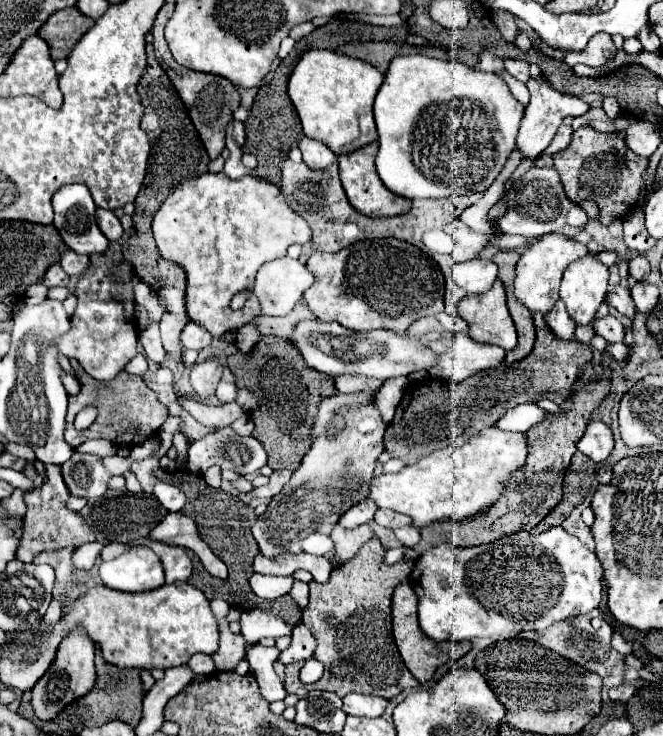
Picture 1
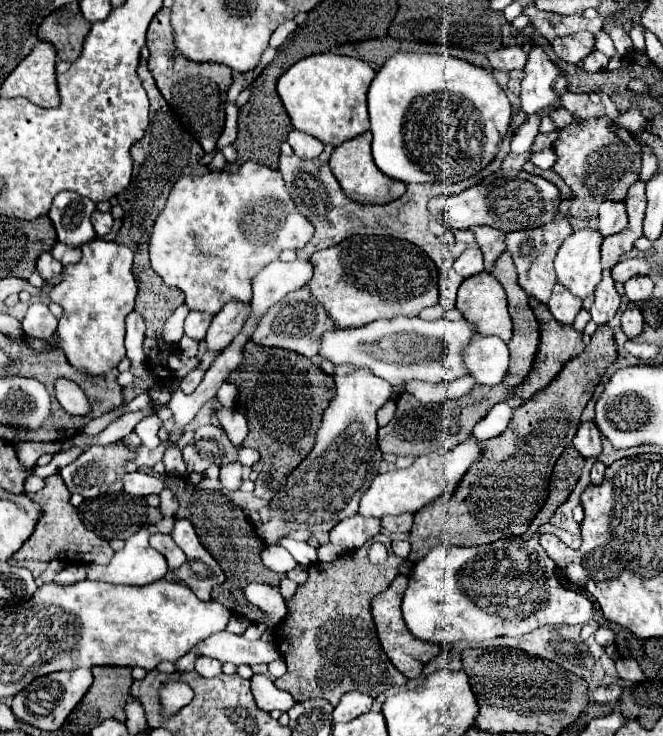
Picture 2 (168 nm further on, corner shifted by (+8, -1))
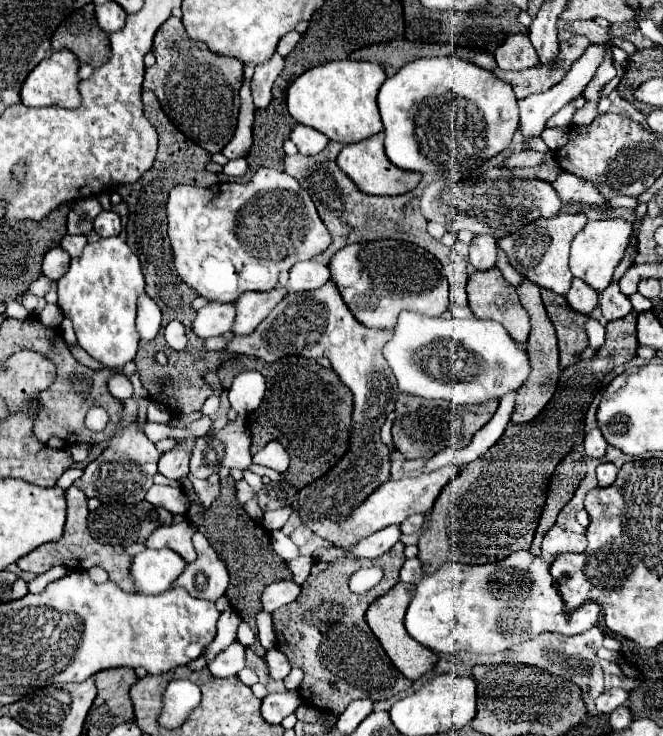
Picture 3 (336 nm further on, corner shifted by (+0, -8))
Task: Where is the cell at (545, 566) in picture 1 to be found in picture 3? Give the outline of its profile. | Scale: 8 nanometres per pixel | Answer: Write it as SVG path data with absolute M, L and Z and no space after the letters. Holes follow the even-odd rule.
M554 526L546 532L538 556L530 552L514 552L500 562L482 566L448 562L418 582L416 594L406 612L406 630L416 642L436 654L494 654L542 632L558 632L566 636L586 632L596 626L600 606L582 604L568 612L550 576L550 564L556 554L584 550L584 534L574 534Z

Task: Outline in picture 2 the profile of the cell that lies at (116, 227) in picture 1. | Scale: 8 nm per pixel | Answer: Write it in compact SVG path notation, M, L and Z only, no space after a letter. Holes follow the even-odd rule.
M94 211L92 213L92 225L94 225L96 235L104 237L112 229L112 215L110 213L102 213L102 211Z

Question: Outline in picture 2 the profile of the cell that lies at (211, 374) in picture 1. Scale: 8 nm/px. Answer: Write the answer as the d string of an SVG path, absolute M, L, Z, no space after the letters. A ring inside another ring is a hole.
M226 303L222 311L212 319L204 345L208 353L220 353L224 347L230 345L230 341L240 333L246 317L250 315L250 305L248 303Z

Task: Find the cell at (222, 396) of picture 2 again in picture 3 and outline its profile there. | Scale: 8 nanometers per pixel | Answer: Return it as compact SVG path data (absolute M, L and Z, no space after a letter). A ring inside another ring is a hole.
M242 372L240 376L234 378L232 388L228 390L228 398L232 408L240 416L246 416L248 412L254 412L262 404L264 392L266 382L260 372Z

